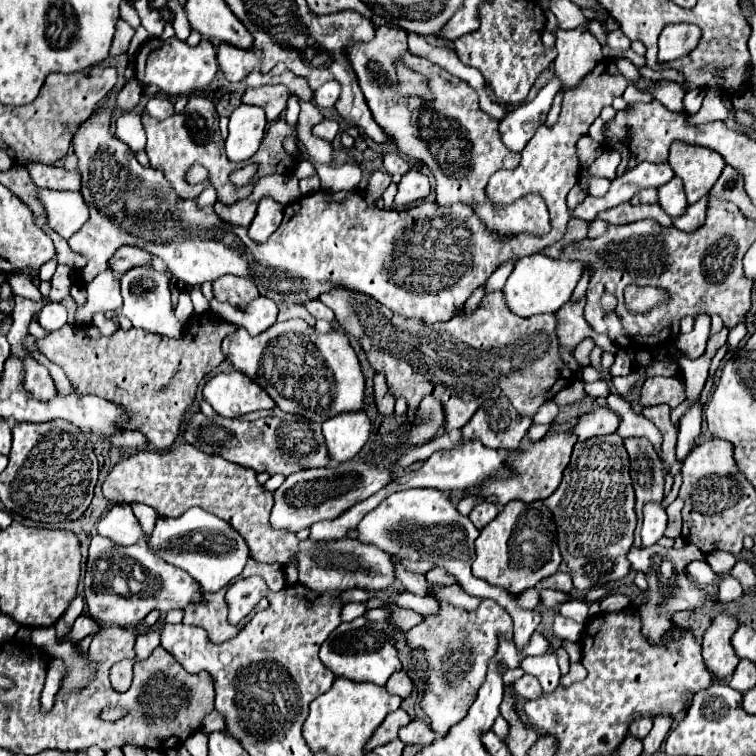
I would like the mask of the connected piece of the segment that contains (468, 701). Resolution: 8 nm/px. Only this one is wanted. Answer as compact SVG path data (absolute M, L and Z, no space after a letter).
M486 600L474 612L440 604L440 612L436 616L426 616L424 624L408 630L408 646L426 650L428 666L422 710L430 716L436 732L446 734L450 726L458 724L466 716L486 678L488 664L498 652L500 636L512 640L512 618L506 610L492 610L486 616Z

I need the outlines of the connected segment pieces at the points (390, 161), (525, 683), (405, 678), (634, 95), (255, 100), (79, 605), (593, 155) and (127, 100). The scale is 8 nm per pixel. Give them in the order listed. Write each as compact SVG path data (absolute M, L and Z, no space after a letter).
M386 154L384 156L384 170L390 174L406 174L410 170L410 164L400 154Z
M524 674L520 680L516 680L512 684L512 690L516 696L520 696L524 700L536 700L542 696L542 688L540 688L538 678L530 676L530 674Z
M404 668L398 670L398 672L394 672L388 678L388 682L386 682L386 690L390 694L398 694L402 698L408 698L410 692L412 692L412 688L414 688L414 682L410 680L410 676L408 676L408 672Z
M632 84L628 85L622 97L627 103L650 102L650 100L652 100L652 96L650 96L650 94L646 94L646 92L639 91Z
M282 84L276 86L260 86L260 88L246 88L242 102L244 104L256 104L264 108L266 120L276 120L284 110L286 110L286 100L288 100L288 90Z
M78 594L78 596L68 604L66 612L62 614L62 620L64 620L68 626L72 626L72 624L74 624L74 620L76 620L82 612L84 612L84 596L82 596L82 594Z
M582 136L578 140L578 160L586 168L598 158L598 142L592 140L590 136Z
M135 78L126 83L114 102L114 108L121 109L122 112L130 112L132 108L136 108L142 98L142 88L142 83Z

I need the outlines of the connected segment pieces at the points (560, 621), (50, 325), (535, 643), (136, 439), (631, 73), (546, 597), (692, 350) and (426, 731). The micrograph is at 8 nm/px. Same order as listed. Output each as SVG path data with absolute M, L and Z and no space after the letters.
M556 614L553 630L557 637L576 642L580 639L580 636L582 636L584 624L578 624L578 622L574 622L574 620L566 620L566 618L562 618L560 614Z
M50 302L46 304L40 314L38 314L38 322L48 330L54 332L58 328L62 328L66 324L66 308L60 302Z
M534 632L532 638L530 638L530 642L528 642L528 646L524 648L524 654L526 654L526 656L544 656L544 654L548 654L550 650L552 650L552 648L550 648L550 642L548 642L542 634Z
M122 432L118 436L112 436L110 442L120 448L146 448L148 446L148 438L142 436L140 432Z
M616 58L614 63L619 71L638 88L640 80L638 69L628 59Z
M540 590L540 598L542 598L542 604L546 606L546 608L558 608L558 606L562 606L566 600L570 600L570 596L568 594L564 594L562 596L562 592L558 592L558 590Z
M698 316L694 330L690 334L680 334L676 340L676 346L690 358L696 360L702 356L706 348L706 340L710 334L710 316Z
M412 720L408 726L400 730L400 740L408 746L418 744L418 746L430 746L434 742L434 732L432 728L422 722L422 720Z

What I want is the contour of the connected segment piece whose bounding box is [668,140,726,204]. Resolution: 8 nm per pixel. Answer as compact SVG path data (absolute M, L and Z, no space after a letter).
M676 140L670 146L668 162L674 174L682 178L684 192L690 204L698 202L710 192L710 188L714 186L714 182L726 166L724 158L718 156L718 152L706 146L686 144L680 140Z

